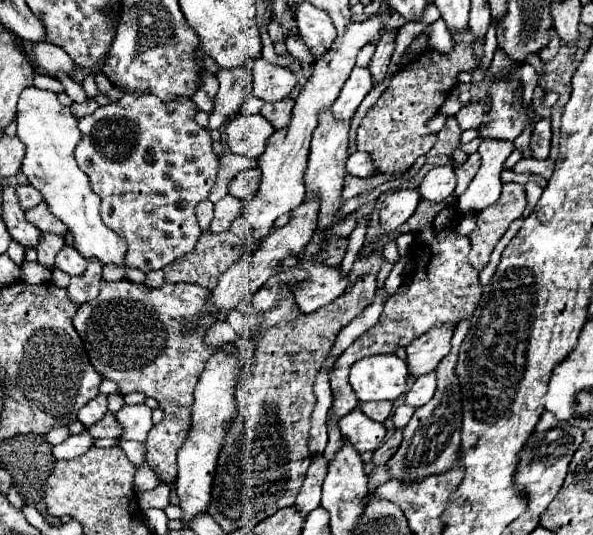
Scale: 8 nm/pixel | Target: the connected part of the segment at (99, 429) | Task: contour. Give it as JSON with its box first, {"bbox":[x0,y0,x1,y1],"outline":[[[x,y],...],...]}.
{"bbox":[87,411,123,439],"outline":[[[107,411],[107,415],[105,415],[99,423],[95,423],[95,427],[87,429],[87,433],[89,433],[91,437],[95,437],[95,439],[99,439],[99,437],[113,437],[113,439],[119,439],[123,431],[121,431],[121,427],[119,427],[115,415],[113,415],[111,411]]]}

